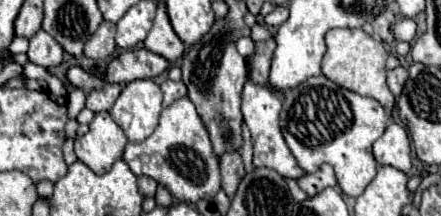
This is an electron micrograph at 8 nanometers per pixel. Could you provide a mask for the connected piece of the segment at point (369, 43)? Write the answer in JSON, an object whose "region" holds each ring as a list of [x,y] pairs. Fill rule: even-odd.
{"region":[[[330,29],[326,35],[326,55],[322,59],[322,75],[338,83],[344,89],[350,89],[358,95],[374,97],[386,109],[394,107],[394,95],[386,85],[386,57],[388,51],[382,43],[372,39],[362,29]]]}

